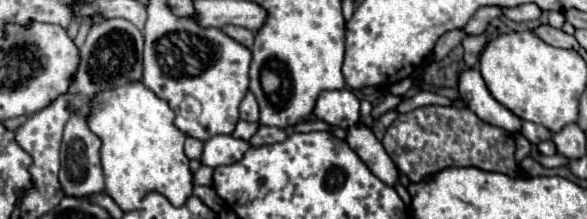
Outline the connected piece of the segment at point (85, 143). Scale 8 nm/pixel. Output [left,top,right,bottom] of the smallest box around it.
[60,115,104,199]

